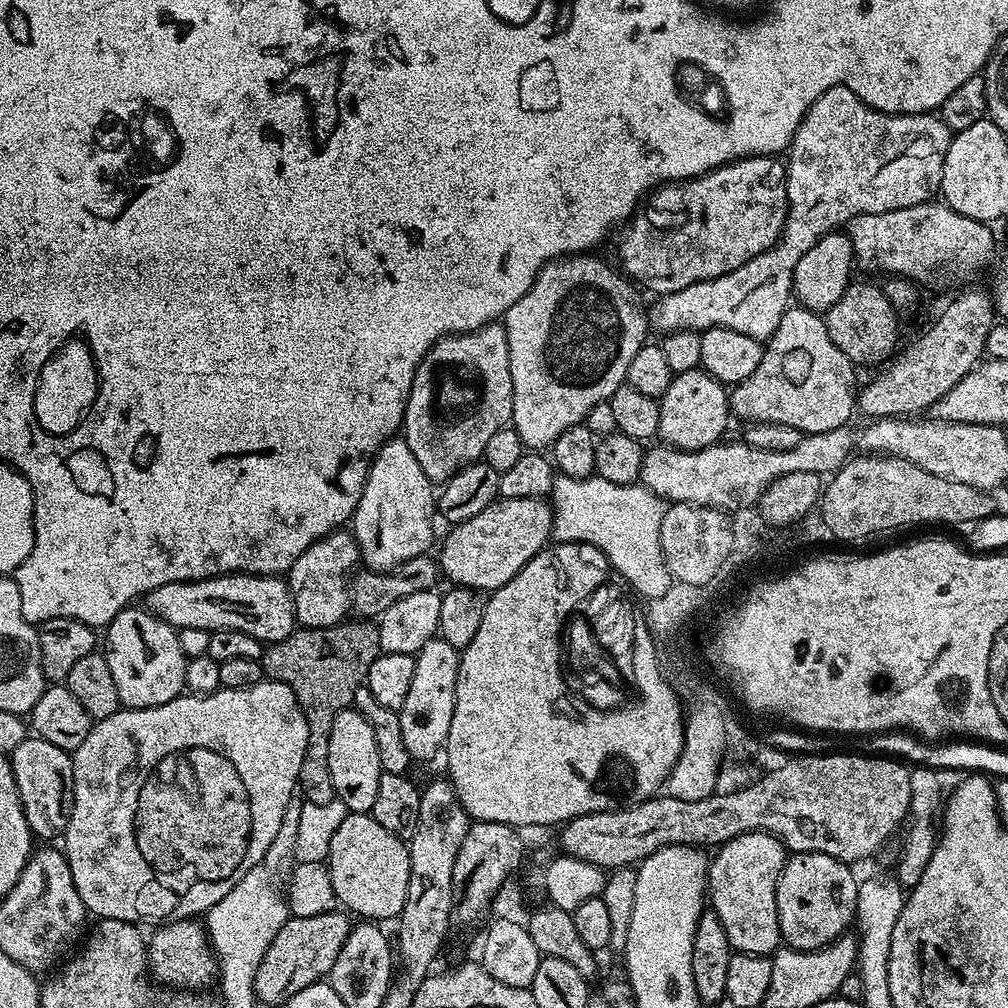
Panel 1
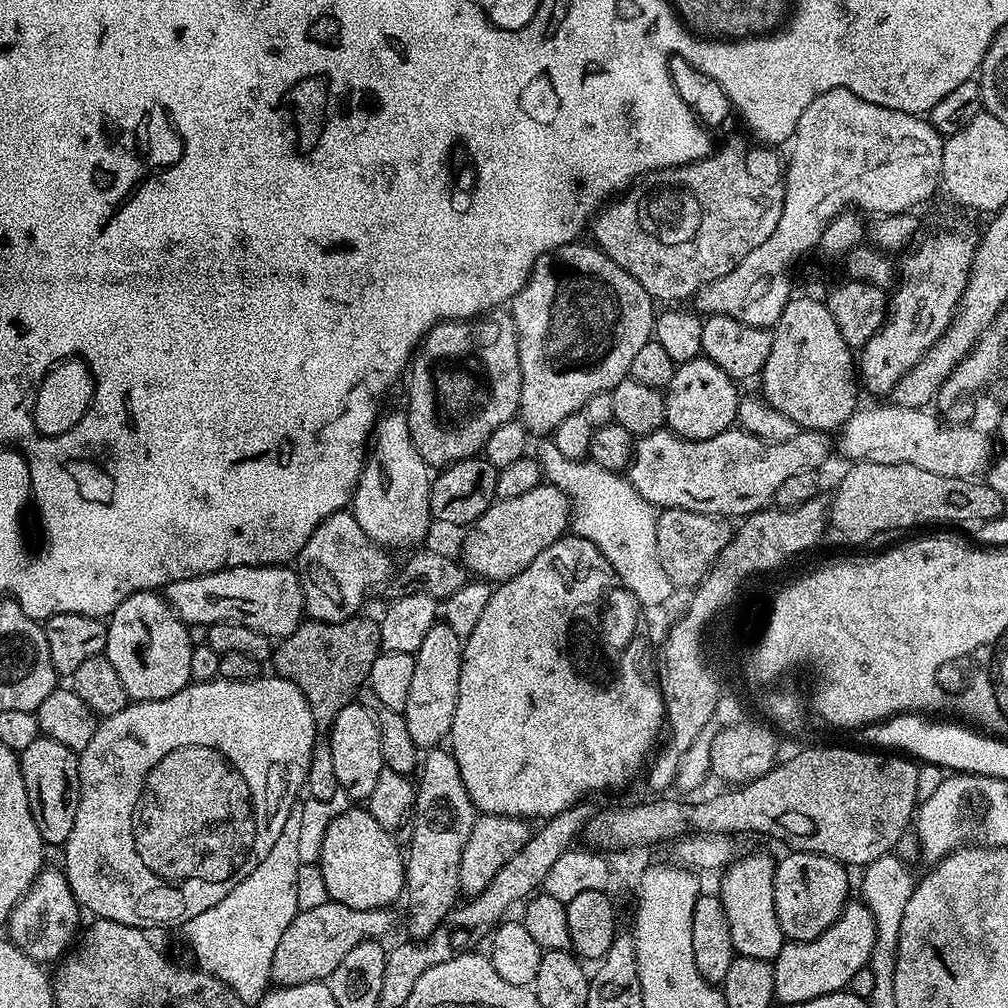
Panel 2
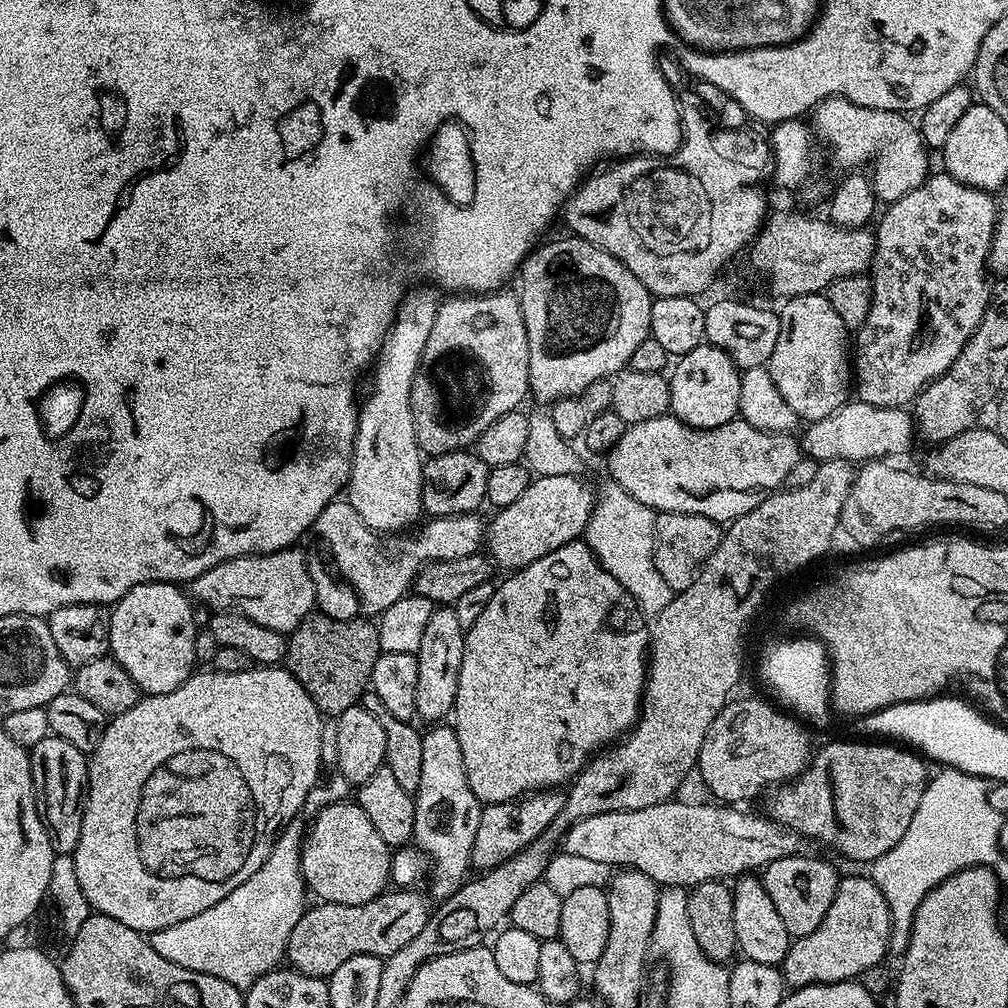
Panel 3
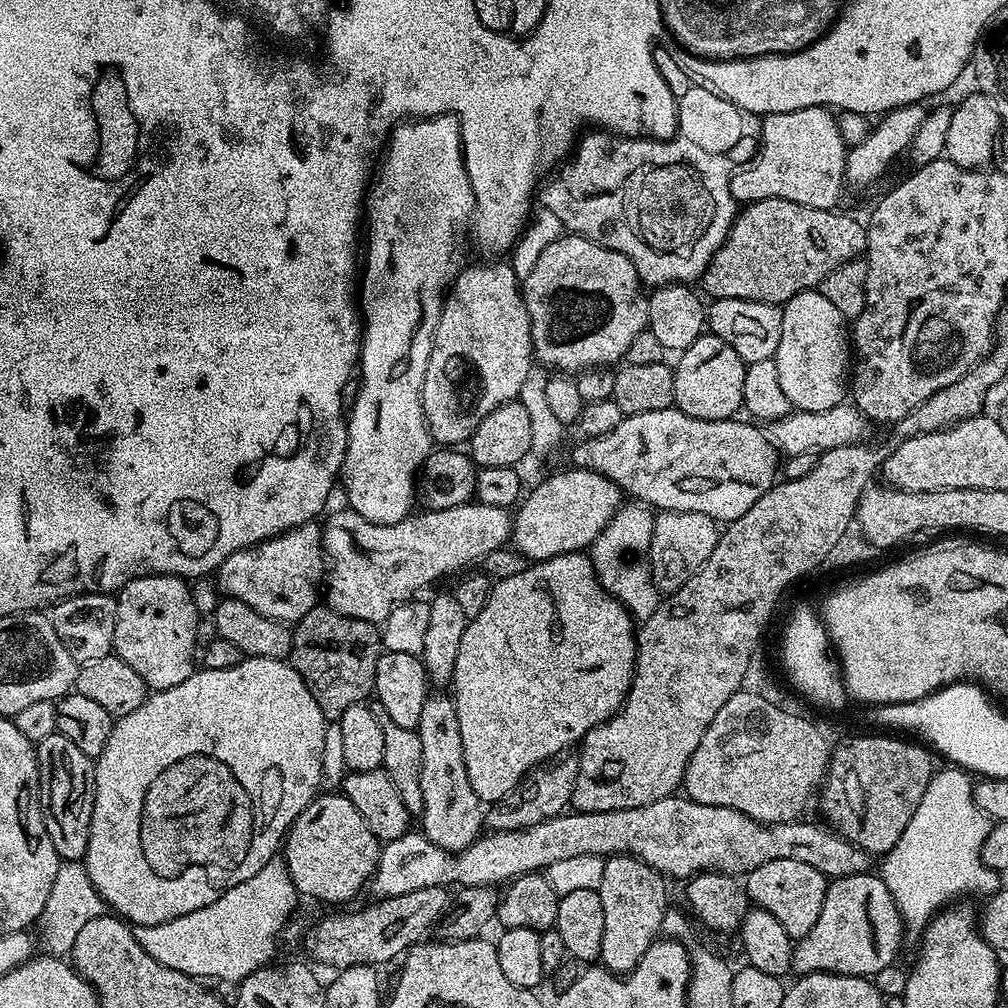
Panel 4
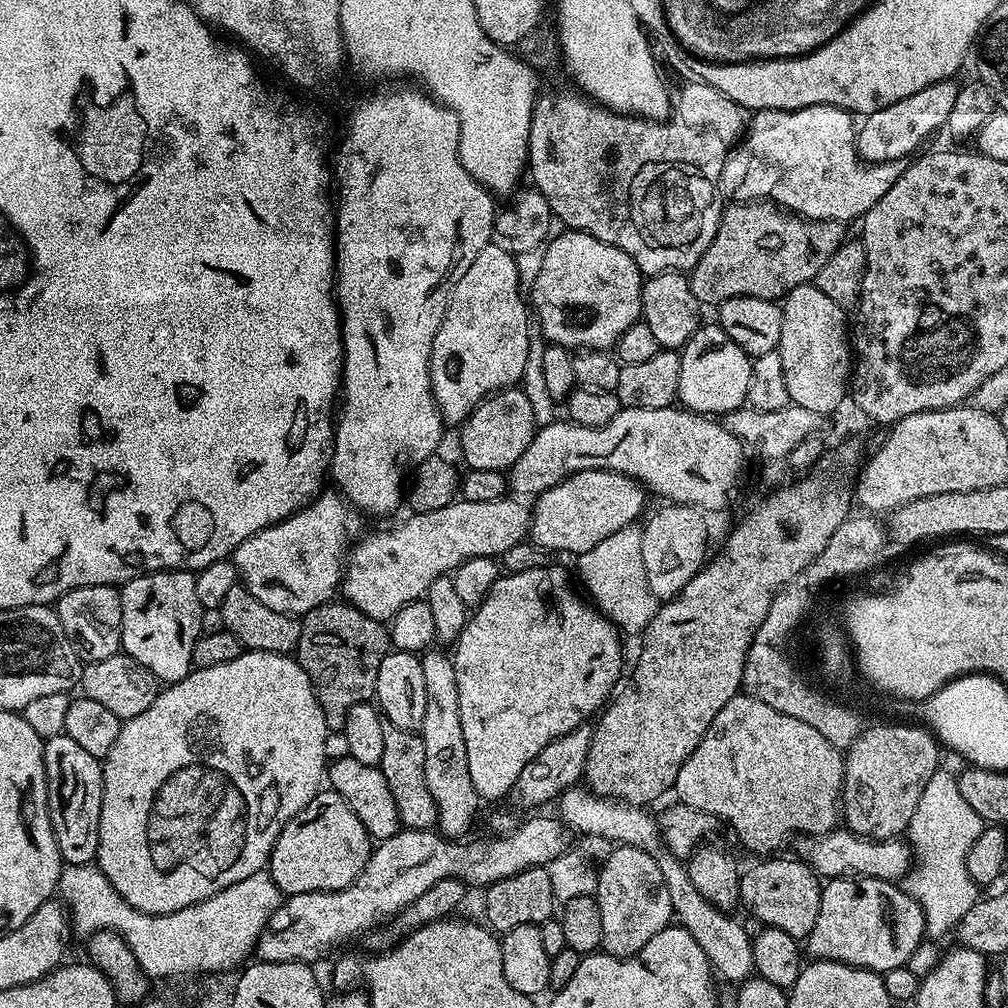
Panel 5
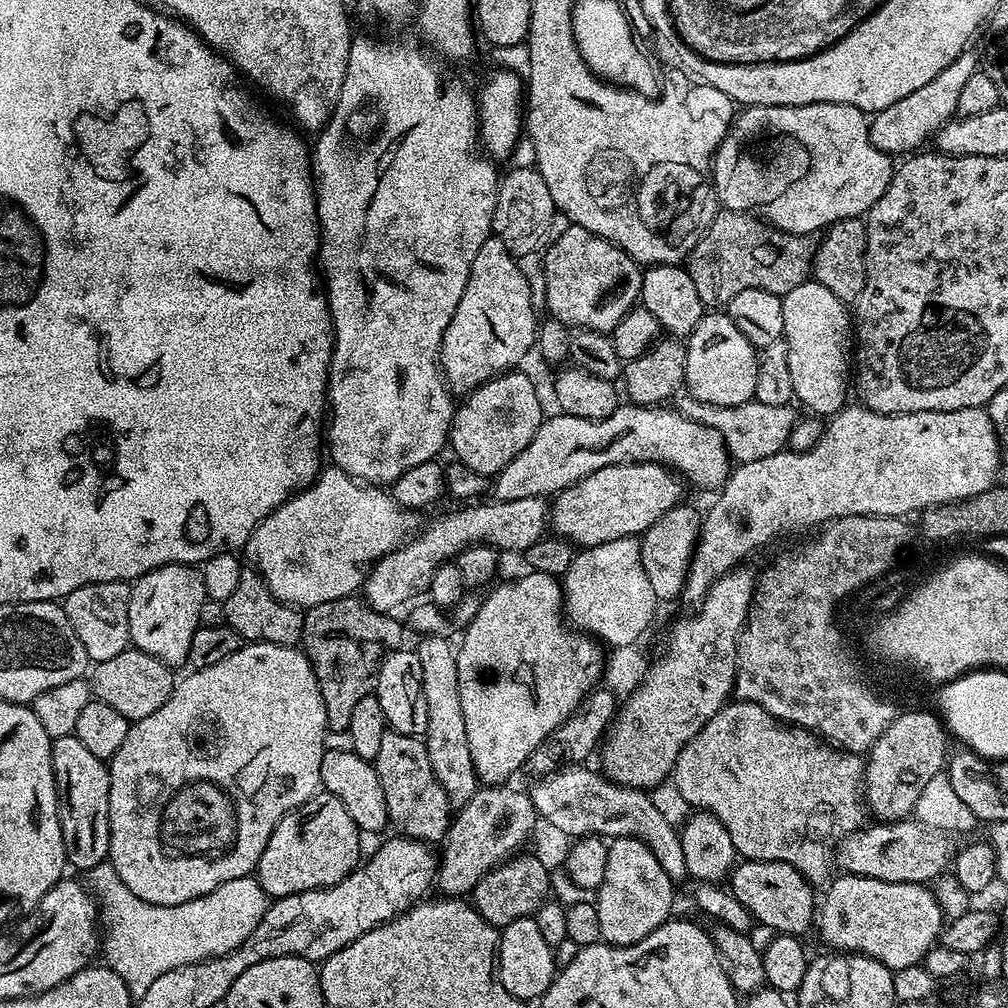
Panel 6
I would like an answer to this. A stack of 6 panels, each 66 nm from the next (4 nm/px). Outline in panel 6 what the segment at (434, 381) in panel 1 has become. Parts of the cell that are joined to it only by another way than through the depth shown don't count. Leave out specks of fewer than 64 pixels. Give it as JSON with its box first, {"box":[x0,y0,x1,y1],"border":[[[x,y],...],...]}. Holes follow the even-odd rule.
{"box":[440,235,538,394],"border":[[[495,235],[488,237],[486,242],[482,242],[482,250],[478,250],[478,254],[474,258],[474,262],[470,266],[470,274],[466,282],[466,290],[462,290],[462,298],[458,302],[458,310],[454,310],[454,314],[450,318],[450,326],[446,326],[444,337],[442,338],[442,346],[440,347],[440,371],[443,375],[445,384],[453,393],[467,394],[474,391],[480,384],[486,383],[487,380],[493,380],[495,376],[500,376],[502,373],[515,369],[516,364],[528,351],[533,351],[534,345],[538,340],[538,312],[532,308],[530,302],[530,286],[526,284],[526,279],[517,264],[517,257],[514,257],[506,250],[499,238]]]}

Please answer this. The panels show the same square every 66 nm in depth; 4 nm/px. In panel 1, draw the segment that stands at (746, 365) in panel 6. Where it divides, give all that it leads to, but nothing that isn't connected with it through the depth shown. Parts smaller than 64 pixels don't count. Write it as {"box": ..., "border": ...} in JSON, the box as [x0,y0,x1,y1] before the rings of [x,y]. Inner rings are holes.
{"box":[658,367,729,452],"border":[[[701,367],[675,373],[670,382],[670,390],[660,396],[659,402],[658,436],[667,447],[681,448],[687,452],[702,450],[717,443],[723,437],[720,435],[728,428],[729,389]]]}

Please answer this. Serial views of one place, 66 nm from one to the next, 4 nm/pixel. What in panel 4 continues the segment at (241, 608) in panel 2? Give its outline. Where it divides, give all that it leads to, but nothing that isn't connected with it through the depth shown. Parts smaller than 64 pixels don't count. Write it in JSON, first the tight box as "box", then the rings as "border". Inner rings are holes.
{"box":[218,522,326,622],"border":[[[309,522],[292,528],[288,532],[283,532],[280,536],[275,536],[269,540],[263,540],[261,544],[251,544],[248,548],[238,550],[226,558],[218,569],[220,584],[225,588],[227,595],[238,602],[246,602],[250,610],[258,610],[271,620],[283,620],[285,622],[295,622],[301,620],[310,609],[317,607],[316,595],[321,595],[322,581],[326,571],[324,566],[324,550],[320,543],[322,528],[319,523]]]}

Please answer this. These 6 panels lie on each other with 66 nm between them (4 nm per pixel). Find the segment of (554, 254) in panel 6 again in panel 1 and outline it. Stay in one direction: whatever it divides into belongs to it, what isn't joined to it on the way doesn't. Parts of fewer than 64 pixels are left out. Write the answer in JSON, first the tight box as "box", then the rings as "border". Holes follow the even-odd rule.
{"box":[502,254,650,449],"border":[[[573,254],[571,256],[559,256],[557,260],[551,260],[537,274],[530,290],[526,290],[526,294],[522,294],[522,298],[518,298],[518,302],[514,302],[514,306],[510,306],[510,310],[504,313],[502,323],[506,330],[506,342],[510,350],[510,380],[514,382],[514,410],[510,424],[516,429],[518,438],[522,438],[525,449],[547,449],[560,434],[570,430],[570,426],[585,423],[590,410],[594,410],[594,406],[611,400],[614,390],[618,390],[625,384],[630,370],[630,361],[634,359],[634,354],[638,354],[640,347],[649,339],[648,332],[650,333],[646,304],[644,308],[639,294],[641,295],[637,285],[623,271],[617,270],[615,272],[606,261],[599,260],[596,254]]]}

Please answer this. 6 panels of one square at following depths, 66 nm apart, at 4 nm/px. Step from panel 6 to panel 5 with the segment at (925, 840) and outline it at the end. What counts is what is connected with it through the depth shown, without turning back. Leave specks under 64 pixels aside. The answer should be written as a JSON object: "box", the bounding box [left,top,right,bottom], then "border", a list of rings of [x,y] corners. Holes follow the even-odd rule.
{"box":[795,826,914,881],"border":[[[837,826],[831,832],[820,836],[800,834],[795,837],[795,855],[803,860],[817,876],[828,880],[845,878],[874,878],[875,880],[903,881],[908,867],[913,867],[914,853],[903,839],[871,840],[869,836],[859,836],[848,831],[847,827]]]}

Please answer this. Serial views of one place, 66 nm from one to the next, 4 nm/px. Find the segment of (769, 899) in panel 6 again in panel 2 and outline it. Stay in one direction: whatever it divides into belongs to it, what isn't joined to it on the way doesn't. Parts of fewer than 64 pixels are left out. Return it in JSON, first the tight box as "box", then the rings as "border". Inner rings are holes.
{"box":[774,850,849,940],"border":[[[792,850],[787,854],[789,856],[776,860],[774,874],[774,906],[778,922],[788,940],[813,940],[840,917],[840,911],[849,903],[849,869],[829,856],[813,852]]]}

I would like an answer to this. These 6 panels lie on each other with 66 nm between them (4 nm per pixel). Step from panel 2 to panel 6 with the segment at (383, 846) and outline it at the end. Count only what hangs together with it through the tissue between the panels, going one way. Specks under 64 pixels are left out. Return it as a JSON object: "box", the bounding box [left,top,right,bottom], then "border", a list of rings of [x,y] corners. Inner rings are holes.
{"box":[254,790,362,898],"border":[[[321,790],[293,812],[287,812],[278,826],[274,826],[274,834],[270,834],[266,850],[262,850],[254,877],[269,898],[329,888],[356,871],[362,860],[360,839],[361,830],[354,818],[350,818],[346,806]]]}

